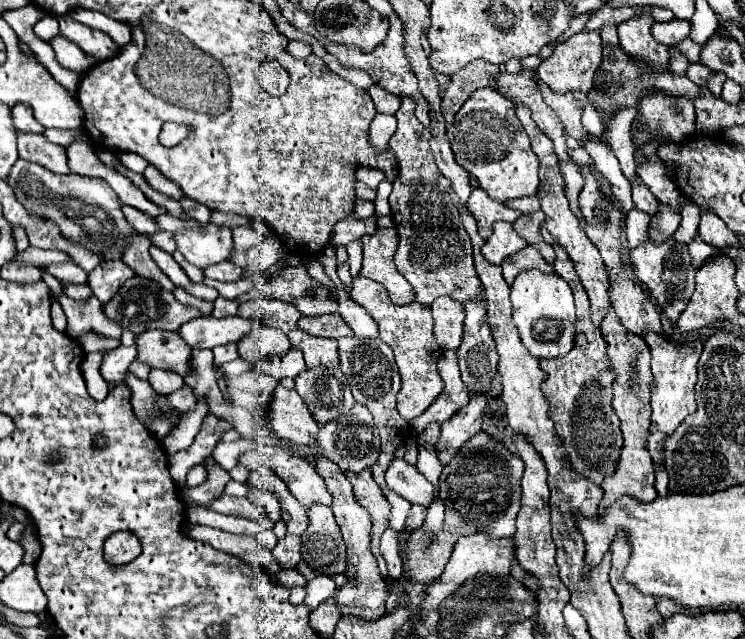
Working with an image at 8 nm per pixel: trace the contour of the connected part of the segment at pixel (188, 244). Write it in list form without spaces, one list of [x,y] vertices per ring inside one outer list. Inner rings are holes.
[[[204,225],[200,229],[182,229],[174,233],[176,249],[190,261],[192,265],[204,269],[212,263],[230,261],[232,249],[232,233],[228,227]]]

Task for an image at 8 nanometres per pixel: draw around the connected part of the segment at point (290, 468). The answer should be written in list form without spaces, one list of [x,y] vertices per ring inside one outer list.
[[[262,445],[262,447],[258,447],[256,451],[244,453],[244,455],[238,457],[238,465],[244,465],[248,471],[256,471],[258,467],[268,467],[268,469],[272,469],[280,479],[284,479],[284,483],[286,483],[286,487],[290,489],[290,493],[292,493],[304,507],[310,507],[312,503],[324,503],[324,505],[330,505],[330,503],[332,503],[332,497],[330,497],[330,493],[328,493],[328,489],[326,489],[324,479],[316,473],[316,469],[310,465],[310,461],[292,455],[292,452],[282,445],[271,447],[264,447],[264,445]]]

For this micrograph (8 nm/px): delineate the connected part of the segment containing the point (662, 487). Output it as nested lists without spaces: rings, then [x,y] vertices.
[[[654,463],[654,471],[656,471],[656,491],[660,497],[664,497],[668,493],[668,473],[660,463]]]

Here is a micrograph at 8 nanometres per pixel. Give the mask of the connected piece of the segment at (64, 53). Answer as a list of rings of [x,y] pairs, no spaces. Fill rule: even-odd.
[[[58,35],[58,37],[54,37],[54,39],[58,39],[58,47],[54,47],[56,59],[58,59],[64,67],[68,67],[68,69],[72,69],[72,71],[78,71],[78,73],[82,73],[82,71],[88,69],[90,59],[84,59],[84,57],[82,57],[82,51],[80,51],[74,43],[68,43],[68,39],[64,39],[62,35]]]

